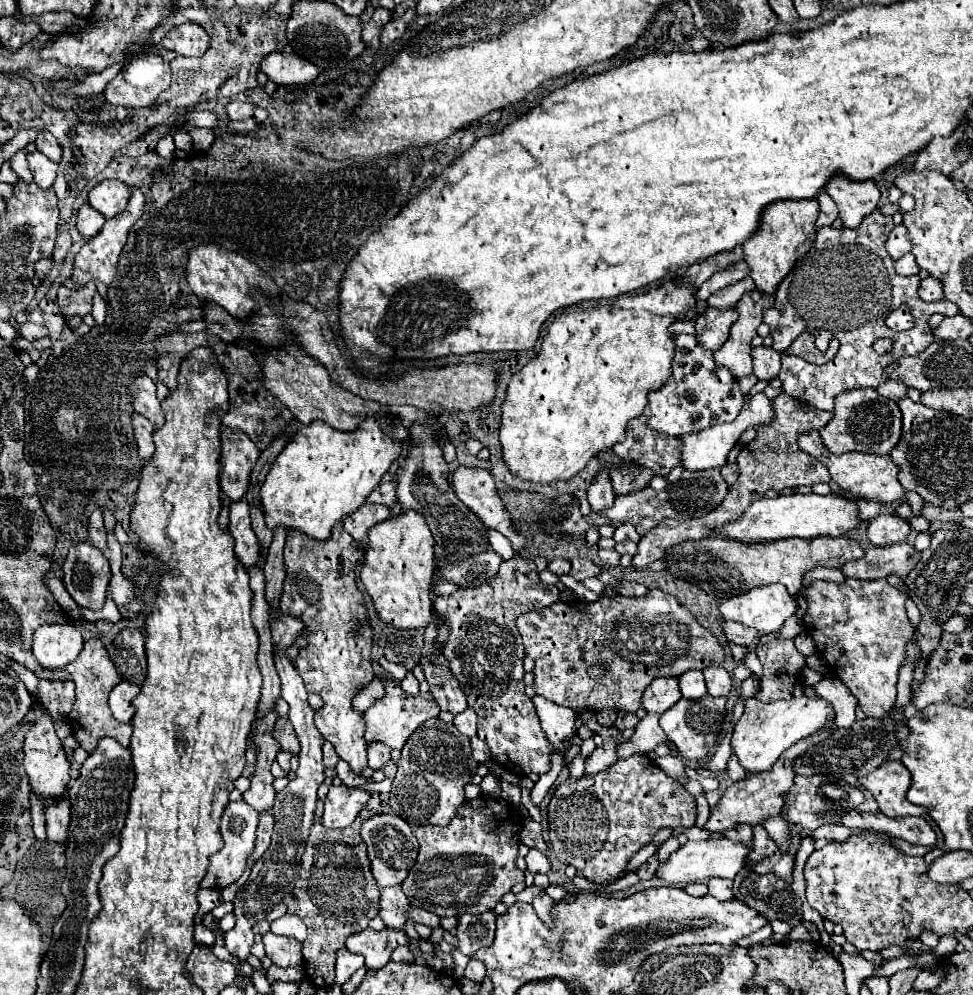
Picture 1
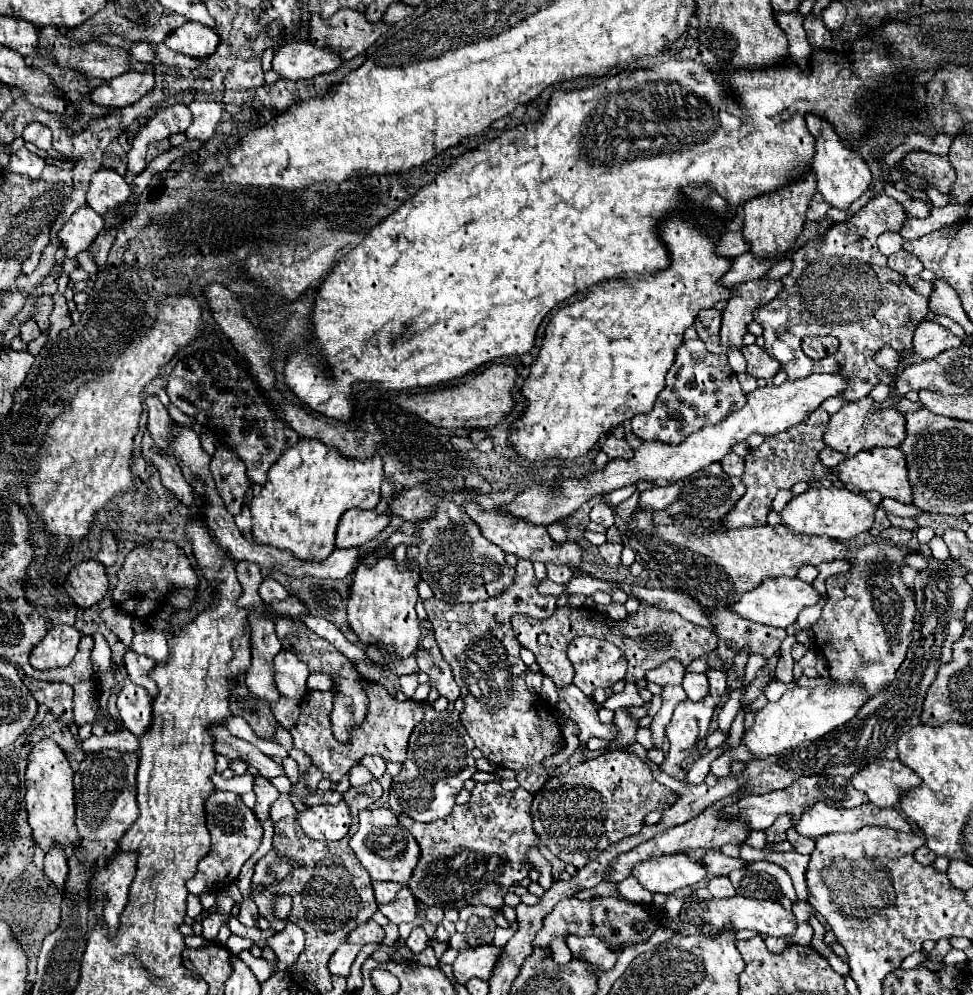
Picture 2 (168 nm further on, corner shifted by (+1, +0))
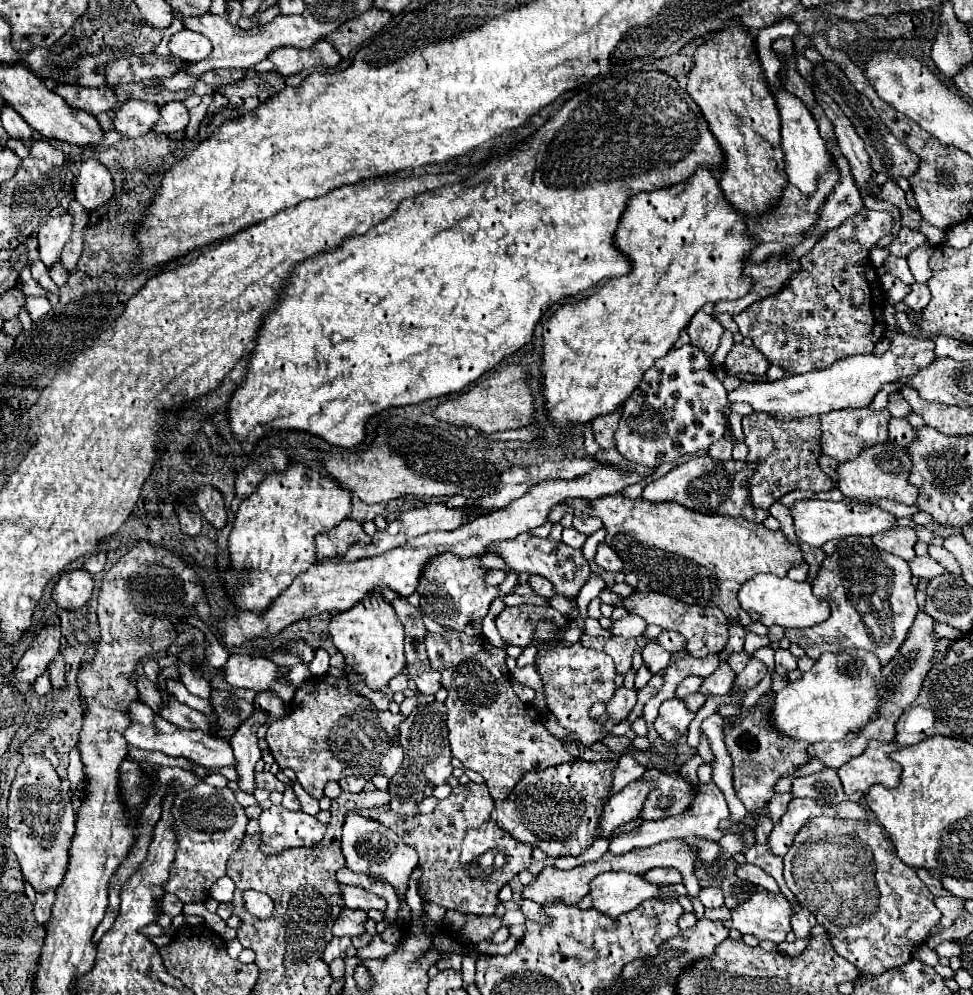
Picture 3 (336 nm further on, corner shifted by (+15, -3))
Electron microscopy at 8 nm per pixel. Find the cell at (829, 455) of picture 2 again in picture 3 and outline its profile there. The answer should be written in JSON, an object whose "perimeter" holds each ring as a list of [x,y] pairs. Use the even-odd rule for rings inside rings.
{"perimeter":[[[820,456],[818,458],[818,464],[820,464],[820,468],[830,476],[830,478],[834,478],[836,480],[836,466],[838,466],[838,462],[834,460],[834,458],[830,458],[830,456]]]}

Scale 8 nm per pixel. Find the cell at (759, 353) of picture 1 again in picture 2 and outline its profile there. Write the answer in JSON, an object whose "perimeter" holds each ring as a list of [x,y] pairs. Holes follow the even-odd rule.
{"perimeter":[[[748,345],[742,349],[744,359],[746,359],[746,373],[756,377],[756,379],[766,379],[770,381],[778,371],[780,371],[780,363],[774,361],[770,355],[766,355],[766,351],[762,347]]]}

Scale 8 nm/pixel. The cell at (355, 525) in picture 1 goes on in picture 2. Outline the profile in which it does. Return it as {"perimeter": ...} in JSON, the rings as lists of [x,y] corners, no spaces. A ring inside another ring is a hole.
{"perimeter":[[[348,509],[336,531],[336,547],[350,549],[366,545],[368,541],[376,539],[380,531],[384,531],[390,523],[390,517],[378,515],[376,511],[362,511],[362,509]]]}

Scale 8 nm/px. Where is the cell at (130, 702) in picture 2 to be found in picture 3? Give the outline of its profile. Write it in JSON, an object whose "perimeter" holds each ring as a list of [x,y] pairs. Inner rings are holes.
{"perimeter":[[[134,700],[130,702],[130,726],[126,728],[124,732],[124,738],[130,746],[136,746],[140,750],[146,750],[146,752],[162,752],[162,754],[168,754],[168,756],[184,756],[184,758],[190,758],[194,760],[196,764],[200,766],[206,766],[206,768],[216,768],[216,766],[236,766],[236,760],[232,756],[232,748],[228,744],[226,738],[220,738],[220,736],[208,736],[204,732],[198,732],[198,730],[180,730],[176,726],[172,726],[168,720],[160,718],[156,712],[152,712],[146,704],[142,704],[140,700]]]}

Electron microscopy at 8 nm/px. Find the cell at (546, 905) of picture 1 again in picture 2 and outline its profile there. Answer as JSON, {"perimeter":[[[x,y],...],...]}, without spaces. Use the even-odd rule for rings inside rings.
{"perimeter":[[[556,937],[552,941],[552,953],[554,953],[556,963],[568,963],[572,959],[572,953],[570,953],[570,949],[562,937]]]}

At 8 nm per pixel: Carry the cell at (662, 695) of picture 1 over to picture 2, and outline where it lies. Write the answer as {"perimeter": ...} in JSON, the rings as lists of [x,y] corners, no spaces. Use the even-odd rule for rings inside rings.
{"perimeter":[[[670,659],[660,663],[658,667],[646,673],[646,679],[658,685],[680,685],[684,679],[684,665],[678,659]]]}

